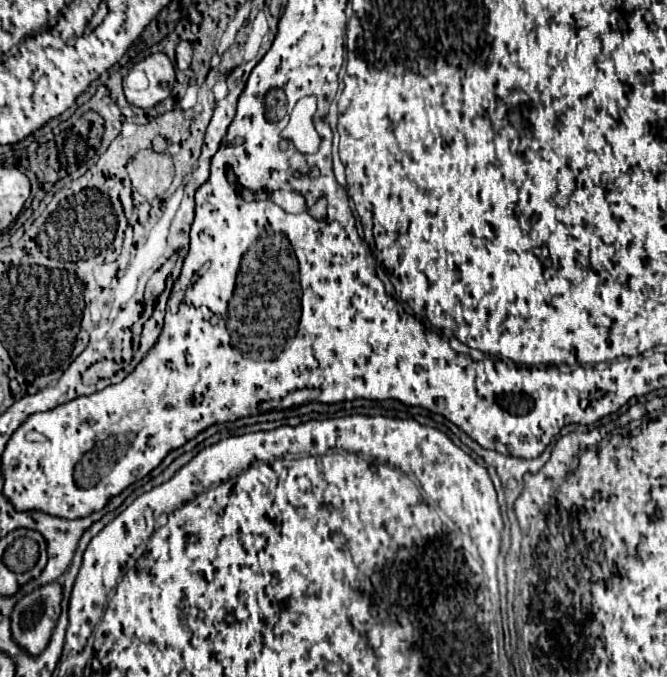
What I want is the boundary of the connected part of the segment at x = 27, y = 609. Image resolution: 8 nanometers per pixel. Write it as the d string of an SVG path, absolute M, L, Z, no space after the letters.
M59 580L25 594L13 608L11 632L19 646L37 656L49 644L51 632L61 614L63 586Z

